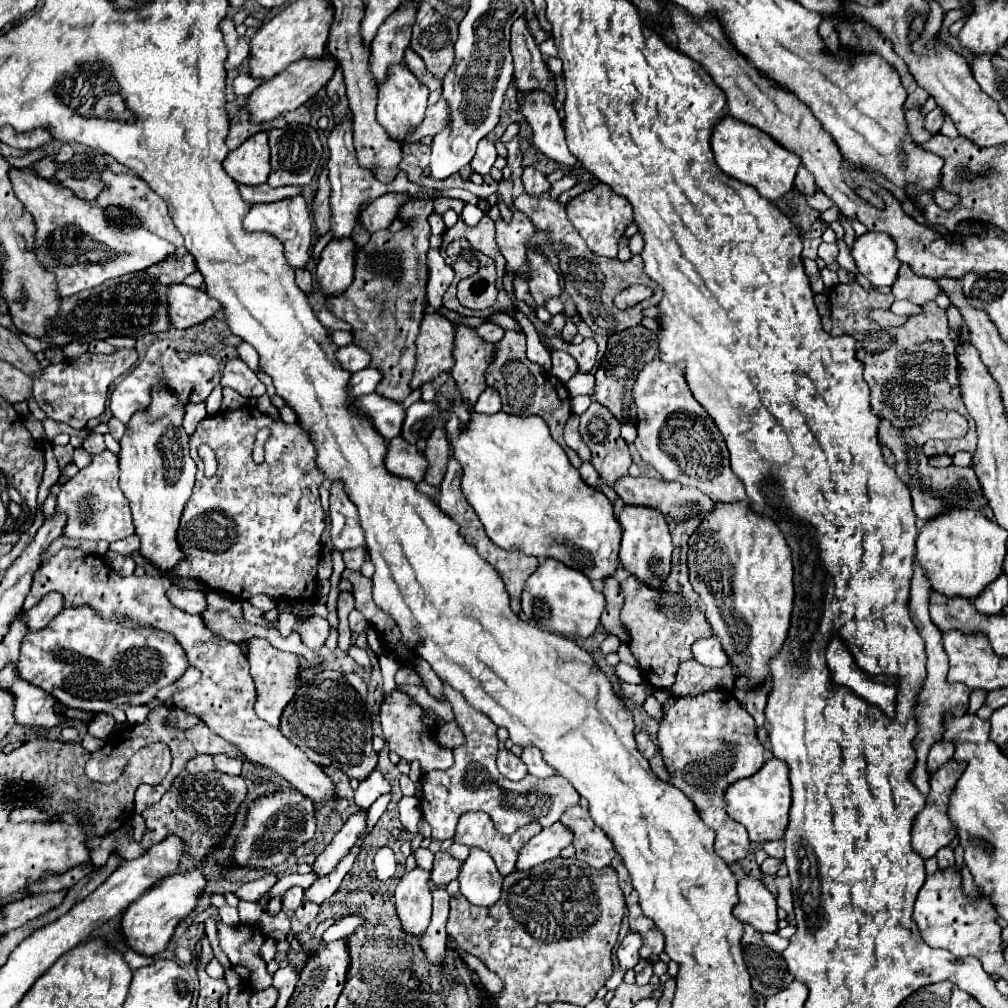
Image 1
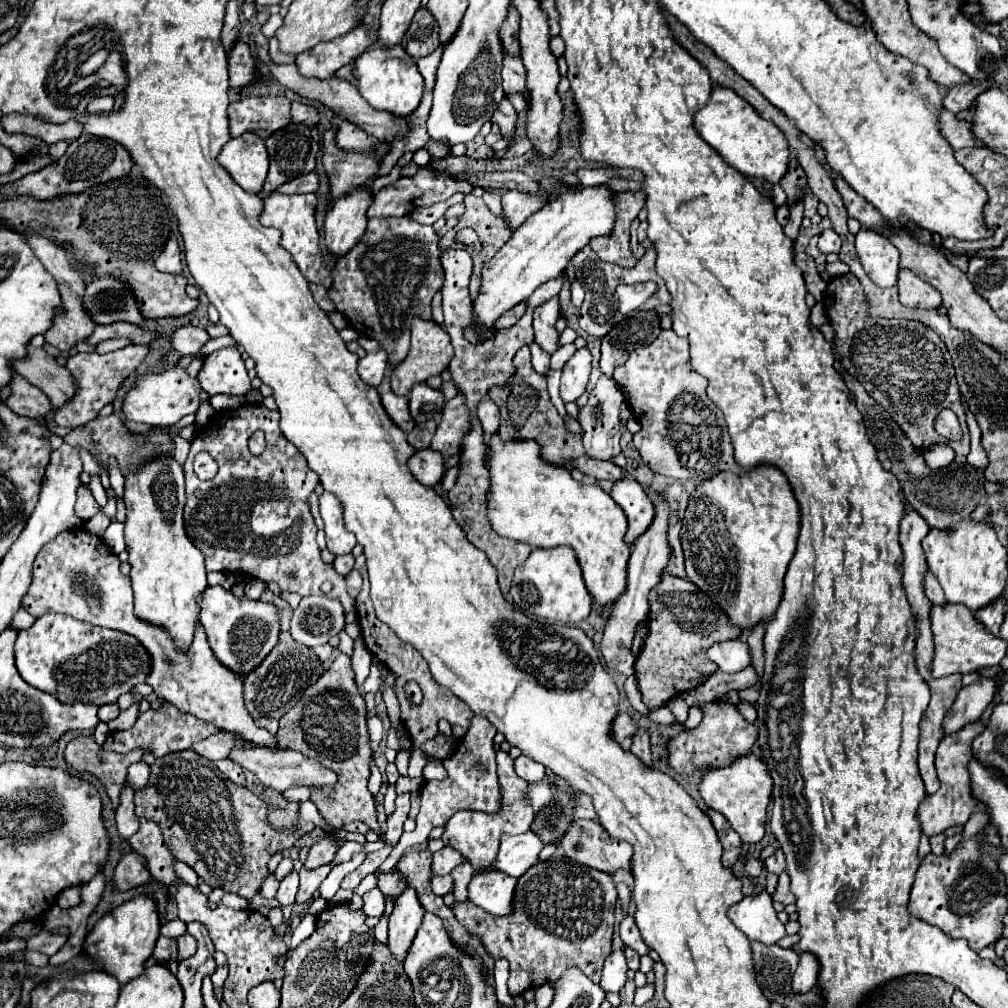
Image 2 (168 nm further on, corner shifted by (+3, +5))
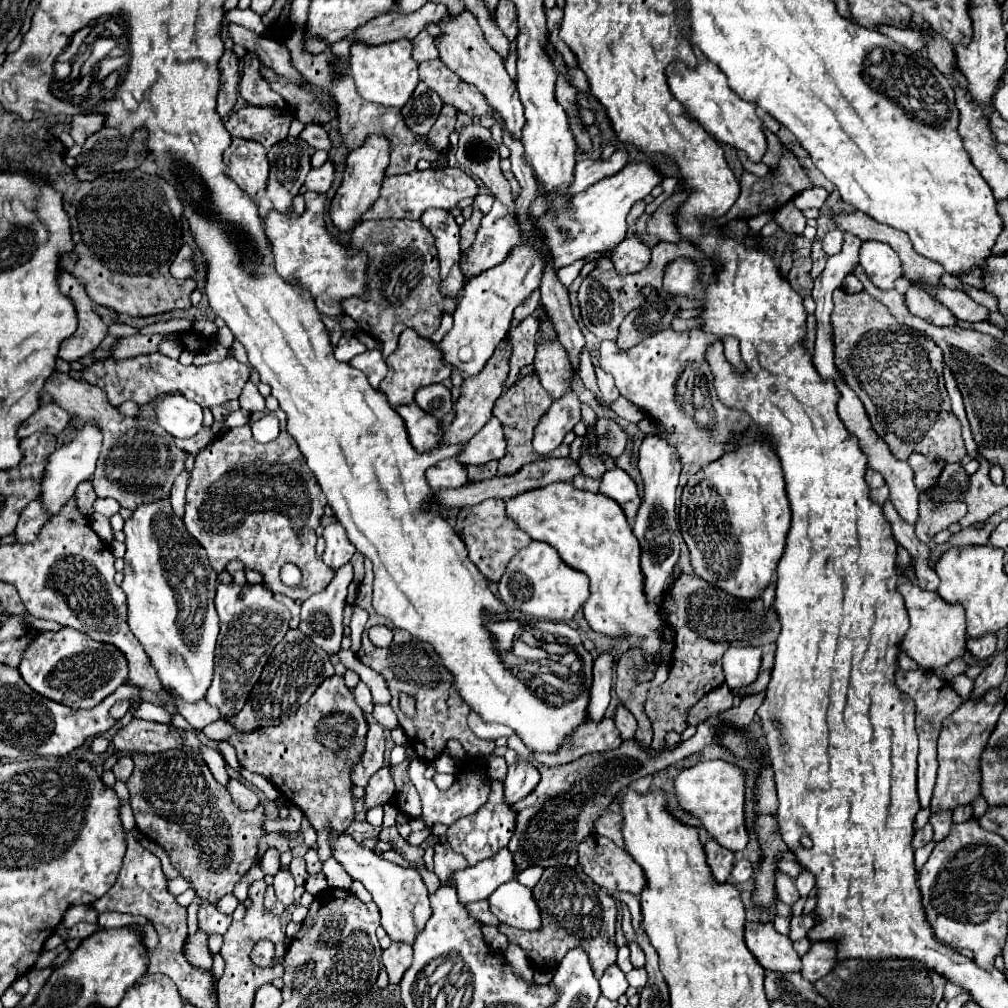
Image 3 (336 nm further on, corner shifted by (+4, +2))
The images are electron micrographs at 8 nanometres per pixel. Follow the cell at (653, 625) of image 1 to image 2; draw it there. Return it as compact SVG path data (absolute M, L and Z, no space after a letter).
M663 574L661 582L651 590L649 600L649 638L635 662L635 676L643 704L649 710L655 710L665 706L671 698L699 686L711 672L717 672L715 662L707 658L707 646L723 640L737 640L743 630L731 624L717 602L707 598L693 582L677 576Z

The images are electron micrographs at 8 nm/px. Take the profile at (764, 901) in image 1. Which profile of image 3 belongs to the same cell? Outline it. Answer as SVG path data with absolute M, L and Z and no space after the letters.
M772 921L746 923L744 939L762 967L780 973L800 971L800 957L792 949L790 937L778 933Z

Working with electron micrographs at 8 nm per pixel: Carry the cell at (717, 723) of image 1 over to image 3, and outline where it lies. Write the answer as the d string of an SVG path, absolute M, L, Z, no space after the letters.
M710 839L706 845L706 857L708 857L708 865L712 869L712 875L718 883L724 883L728 881L730 877L730 871L734 867L734 853L726 847L722 847L716 839Z

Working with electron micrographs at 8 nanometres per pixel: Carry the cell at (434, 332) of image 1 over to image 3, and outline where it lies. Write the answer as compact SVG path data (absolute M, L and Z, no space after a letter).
M404 329L402 331L400 341L398 341L398 349L386 359L386 365L388 365L388 377L382 381L380 391L386 393L392 407L412 403L414 393L416 393L418 387L432 385L432 383L442 383L454 371L454 367L444 359L442 349L434 341L418 335L414 329Z

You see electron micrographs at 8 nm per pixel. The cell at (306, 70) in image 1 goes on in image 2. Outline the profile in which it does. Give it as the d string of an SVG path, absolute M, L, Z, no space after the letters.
M359 26L345 36L339 36L329 42L319 42L315 48L305 50L297 56L297 68L307 78L331 78L341 66L349 64L363 54L369 46L373 46L373 38L369 38L369 28Z

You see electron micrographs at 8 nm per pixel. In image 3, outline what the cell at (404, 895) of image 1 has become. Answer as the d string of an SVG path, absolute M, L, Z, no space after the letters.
M392 941L390 947L382 951L382 963L386 965L390 983L398 983L404 971L412 965L412 945L404 941Z

